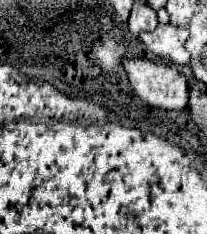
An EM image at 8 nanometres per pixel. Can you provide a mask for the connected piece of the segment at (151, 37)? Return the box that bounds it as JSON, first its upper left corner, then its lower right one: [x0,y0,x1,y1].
[141,25,189,65]

